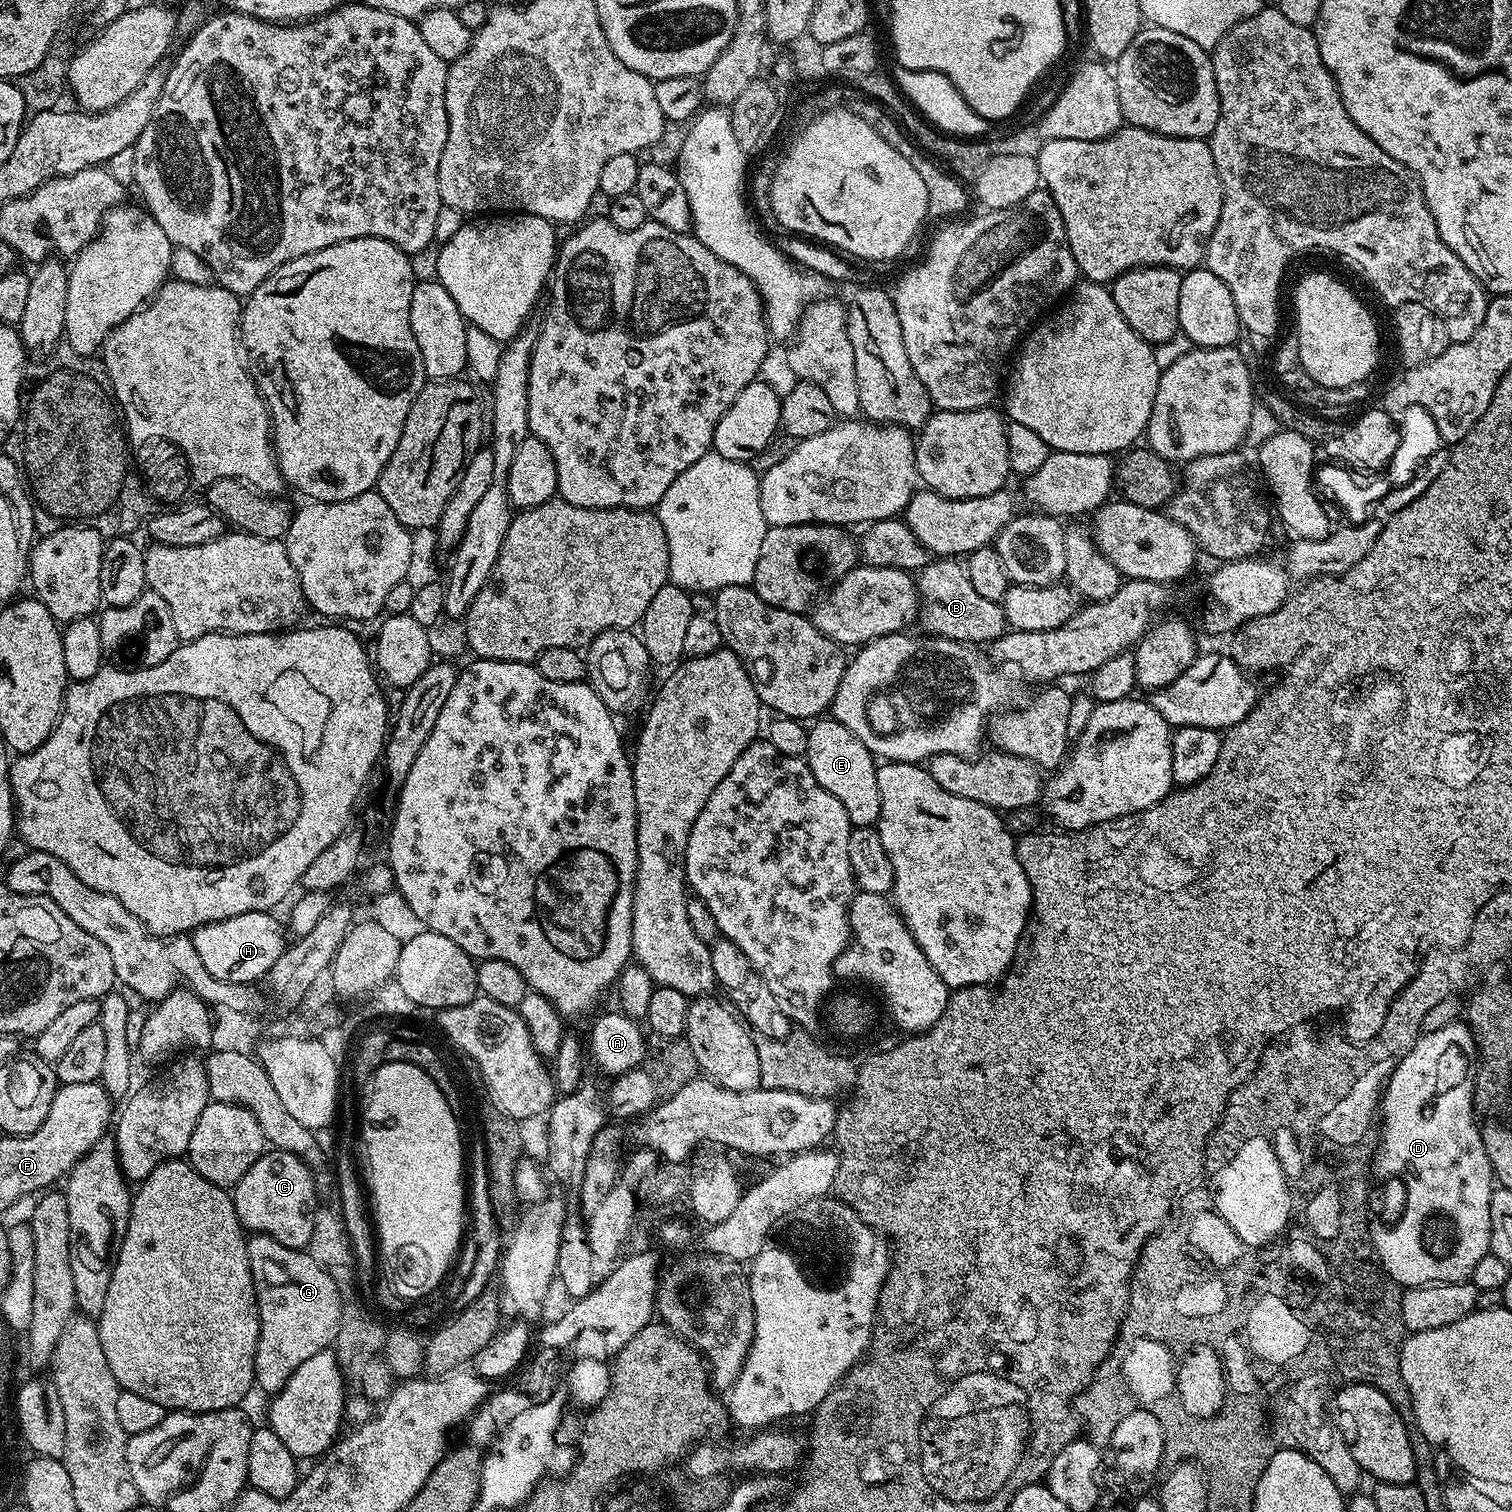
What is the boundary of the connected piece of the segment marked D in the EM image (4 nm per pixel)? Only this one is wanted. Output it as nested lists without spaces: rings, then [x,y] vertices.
[[[1461,1022],[1461,1024],[1444,1024],[1439,1028],[1438,1026],[1432,1028],[1432,1035],[1428,1039],[1424,1040],[1423,1044],[1420,1044],[1419,1047],[1412,1047],[1412,1056],[1408,1057],[1408,1060],[1404,1061],[1404,1064],[1401,1064],[1401,1068],[1396,1074],[1396,1078],[1392,1081],[1392,1087],[1388,1092],[1387,1100],[1387,1123],[1385,1124],[1385,1133],[1384,1133],[1384,1143],[1380,1148],[1380,1153],[1376,1156],[1375,1163],[1380,1165],[1380,1167],[1385,1168],[1391,1173],[1398,1174],[1398,1178],[1405,1184],[1406,1190],[1406,1200],[1405,1200],[1405,1209],[1402,1210],[1401,1216],[1398,1218],[1396,1223],[1393,1223],[1391,1226],[1384,1226],[1378,1230],[1378,1239],[1376,1241],[1377,1250],[1375,1255],[1377,1256],[1378,1262],[1382,1265],[1385,1270],[1388,1271],[1388,1277],[1391,1280],[1396,1281],[1397,1284],[1403,1286],[1404,1288],[1413,1288],[1419,1284],[1437,1284],[1438,1282],[1450,1282],[1451,1284],[1457,1284],[1460,1280],[1467,1280],[1472,1275],[1474,1266],[1478,1266],[1478,1261],[1490,1251],[1492,1247],[1492,1231],[1490,1230],[1490,1198],[1494,1191],[1494,1177],[1492,1175],[1492,1167],[1490,1166],[1490,1158],[1486,1154],[1484,1149],[1484,1143],[1482,1142],[1482,1134],[1480,1133],[1481,1125],[1476,1124],[1476,1118],[1478,1118],[1478,1111],[1473,1104],[1473,1079],[1474,1079],[1474,1060],[1473,1057],[1477,1055],[1477,1048],[1475,1038],[1472,1036],[1472,1031],[1469,1028],[1467,1023]]]

